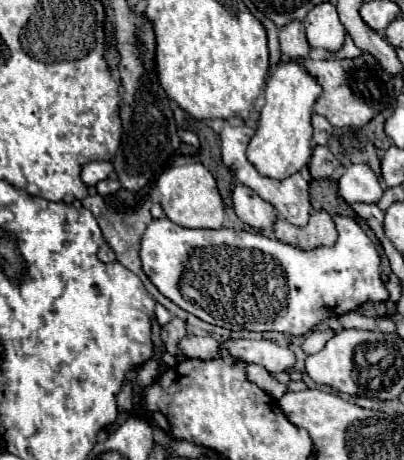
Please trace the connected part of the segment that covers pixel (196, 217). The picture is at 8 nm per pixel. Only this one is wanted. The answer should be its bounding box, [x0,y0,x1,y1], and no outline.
[158,162,224,228]

